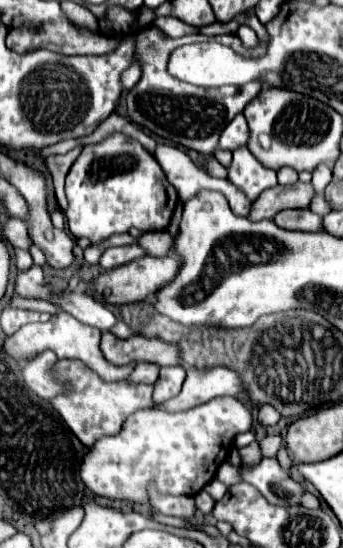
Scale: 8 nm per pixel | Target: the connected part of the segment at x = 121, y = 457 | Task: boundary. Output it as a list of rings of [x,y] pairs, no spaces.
[[[217,398],[185,412],[165,412],[159,408],[137,410],[127,418],[127,424],[117,436],[105,436],[103,440],[97,440],[93,444],[93,448],[83,458],[81,478],[87,484],[87,488],[99,496],[131,502],[147,502],[147,484],[151,480],[155,480],[157,488],[165,494],[195,496],[205,484],[209,484],[215,478],[217,468],[225,462],[233,446],[233,438],[239,432],[251,430],[251,422],[251,412],[237,398]]]

